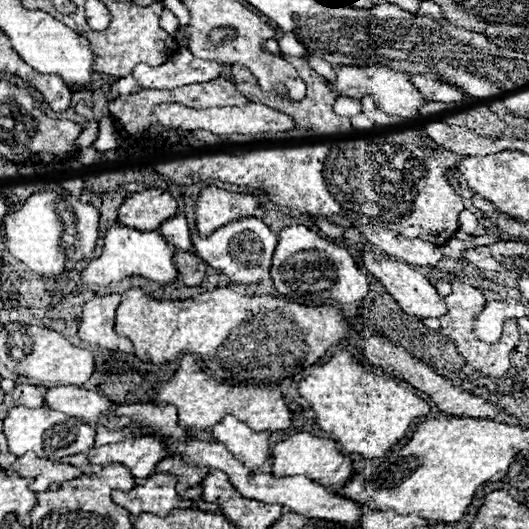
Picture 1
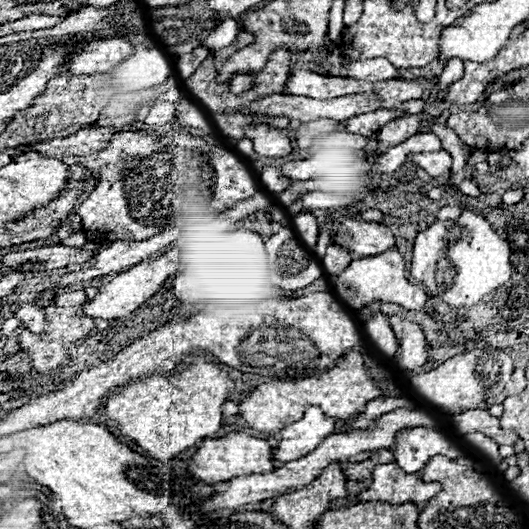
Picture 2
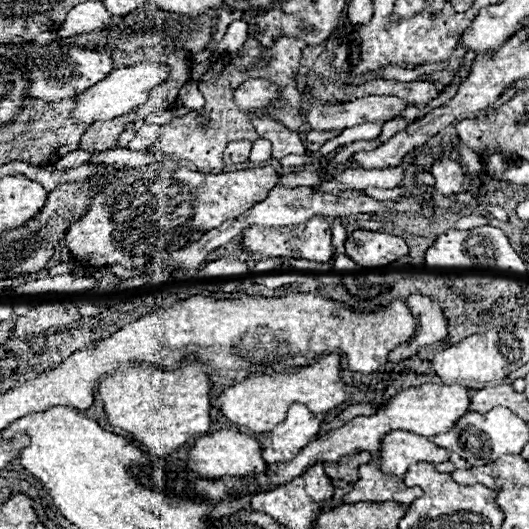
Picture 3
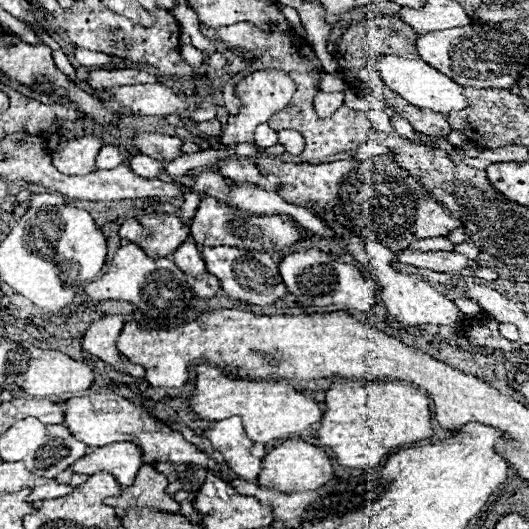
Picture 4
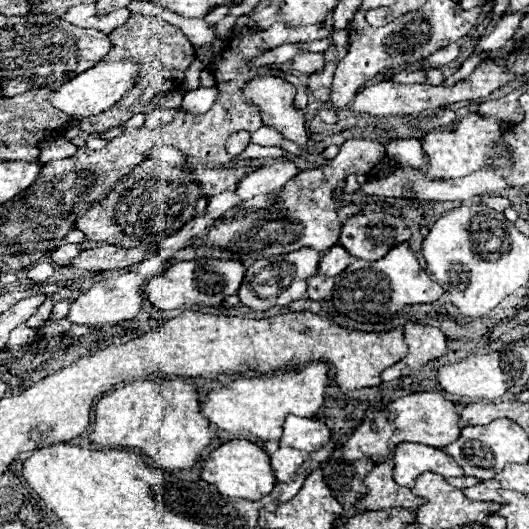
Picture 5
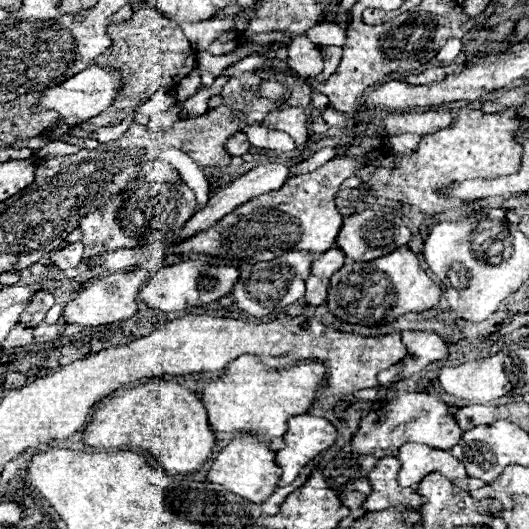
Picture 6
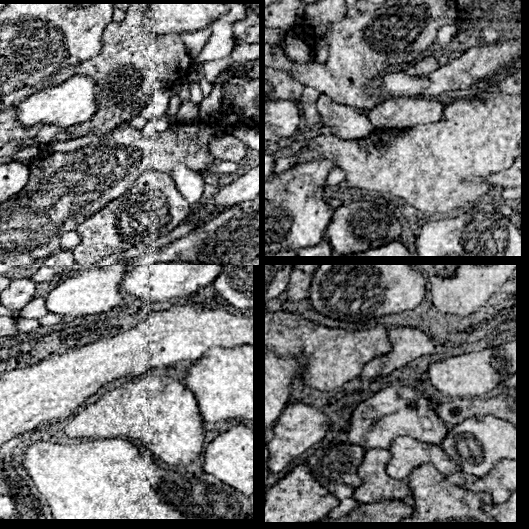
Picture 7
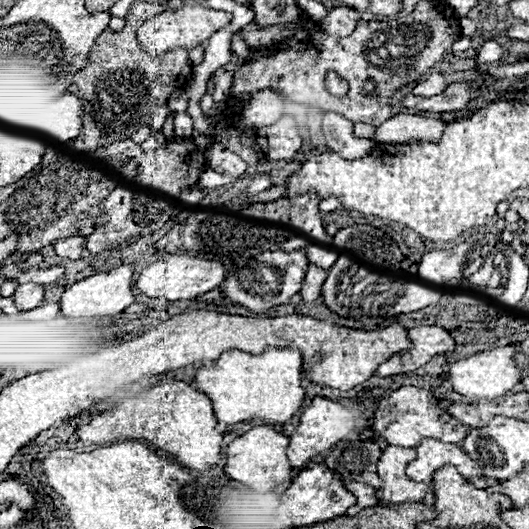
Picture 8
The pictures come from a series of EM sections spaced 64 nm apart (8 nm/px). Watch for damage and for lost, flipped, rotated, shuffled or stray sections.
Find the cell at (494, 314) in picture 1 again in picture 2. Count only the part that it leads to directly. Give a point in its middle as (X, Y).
(34, 320)

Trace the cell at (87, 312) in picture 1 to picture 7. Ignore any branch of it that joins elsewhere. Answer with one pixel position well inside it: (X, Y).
(409, 344)

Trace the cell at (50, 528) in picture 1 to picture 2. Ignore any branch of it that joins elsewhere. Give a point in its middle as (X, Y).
(480, 516)

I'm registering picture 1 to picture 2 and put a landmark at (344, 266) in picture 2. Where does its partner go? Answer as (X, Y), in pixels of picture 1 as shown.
(169, 244)

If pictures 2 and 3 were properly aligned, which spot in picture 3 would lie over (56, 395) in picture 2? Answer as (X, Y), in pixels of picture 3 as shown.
(49, 384)

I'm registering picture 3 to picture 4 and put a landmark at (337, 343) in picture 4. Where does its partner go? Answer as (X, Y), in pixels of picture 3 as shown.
(191, 327)

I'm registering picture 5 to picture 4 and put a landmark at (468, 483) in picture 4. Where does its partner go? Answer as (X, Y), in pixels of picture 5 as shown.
(60, 483)

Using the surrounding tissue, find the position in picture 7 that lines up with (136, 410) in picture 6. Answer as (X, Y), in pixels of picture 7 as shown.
(124, 400)

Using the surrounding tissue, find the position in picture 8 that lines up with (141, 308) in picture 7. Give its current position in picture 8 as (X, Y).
(157, 310)

